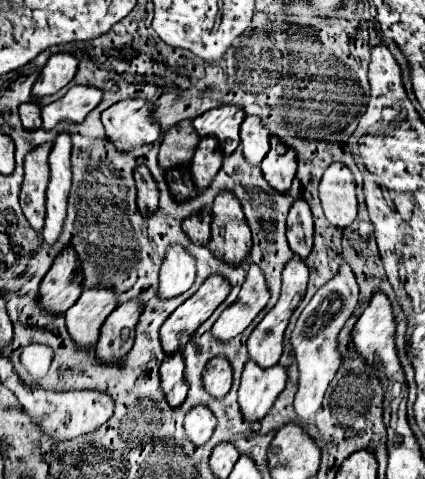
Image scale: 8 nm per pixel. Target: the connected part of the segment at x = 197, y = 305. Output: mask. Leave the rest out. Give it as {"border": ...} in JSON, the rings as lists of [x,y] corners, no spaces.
{"border":[[[214,274],[210,276],[194,296],[190,296],[182,306],[178,306],[160,328],[160,342],[166,354],[180,350],[180,340],[190,340],[198,326],[226,300],[230,292],[228,280]]]}

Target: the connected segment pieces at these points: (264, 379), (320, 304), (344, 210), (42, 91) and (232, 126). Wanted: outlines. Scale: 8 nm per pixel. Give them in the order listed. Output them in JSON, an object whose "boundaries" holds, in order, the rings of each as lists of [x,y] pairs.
{"boundaries":[[[[250,360],[244,366],[238,390],[238,404],[244,422],[258,422],[268,414],[274,400],[284,390],[286,378],[288,374],[280,364],[272,368],[260,368]]],[[[342,264],[338,274],[328,280],[310,300],[310,304],[302,310],[294,330],[292,330],[292,350],[296,354],[300,380],[298,380],[298,392],[294,398],[294,410],[302,420],[312,418],[320,406],[322,398],[326,394],[328,384],[332,382],[338,366],[340,366],[340,352],[336,350],[336,336],[342,330],[344,322],[352,316],[358,304],[358,286],[356,276],[352,274],[352,268],[348,264]]],[[[332,162],[320,182],[320,200],[324,214],[336,228],[346,228],[358,214],[356,180],[350,168],[342,162]]],[[[68,52],[50,56],[50,60],[46,62],[38,80],[32,86],[32,96],[42,98],[42,96],[56,94],[60,88],[64,88],[74,78],[76,66],[78,66],[76,58]]],[[[222,106],[222,108],[208,110],[202,116],[194,118],[192,124],[194,124],[194,130],[198,132],[200,138],[206,138],[206,136],[218,138],[222,152],[228,156],[240,144],[238,128],[240,128],[242,120],[244,120],[244,112],[240,108]]]]}

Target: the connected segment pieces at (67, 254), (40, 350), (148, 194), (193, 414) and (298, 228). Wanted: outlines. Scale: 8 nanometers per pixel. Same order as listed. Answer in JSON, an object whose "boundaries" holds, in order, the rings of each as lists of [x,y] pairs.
{"boundaries":[[[[66,248],[40,282],[40,306],[48,312],[66,312],[82,294],[82,270],[74,250]]],[[[30,344],[22,350],[20,362],[34,378],[44,378],[50,368],[52,354],[54,354],[52,348],[44,346],[44,344]]],[[[146,166],[134,170],[134,180],[138,188],[138,210],[142,216],[148,216],[158,210],[158,188]]],[[[204,406],[192,408],[186,416],[186,422],[184,422],[184,430],[186,430],[186,434],[188,434],[188,438],[192,440],[194,446],[206,444],[212,436],[214,426],[216,426],[214,414]]],[[[304,200],[294,202],[288,214],[288,228],[286,228],[286,238],[296,256],[306,260],[312,252],[312,232],[314,232],[314,222],[310,208]]]]}

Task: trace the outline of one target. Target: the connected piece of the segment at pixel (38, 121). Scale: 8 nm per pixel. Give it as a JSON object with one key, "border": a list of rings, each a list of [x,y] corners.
{"border":[[[22,104],[20,106],[20,118],[22,118],[22,126],[24,130],[38,130],[42,126],[42,116],[40,116],[40,108],[36,104]]]}

